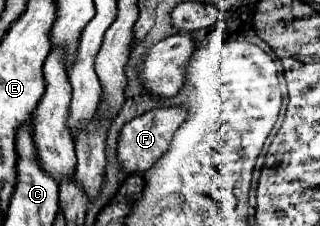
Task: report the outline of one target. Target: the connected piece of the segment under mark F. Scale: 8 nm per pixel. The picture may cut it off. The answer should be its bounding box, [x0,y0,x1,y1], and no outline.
[118,108,186,174]

